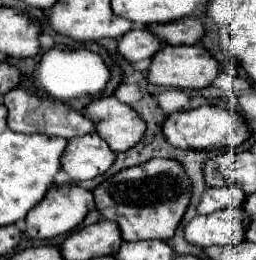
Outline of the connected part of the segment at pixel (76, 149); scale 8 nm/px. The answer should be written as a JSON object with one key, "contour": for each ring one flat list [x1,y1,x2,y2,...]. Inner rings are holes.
{"contour":[[97,134,75,136,67,142,67,148,61,156,61,170,73,182,91,180,103,174,113,164,115,152,109,150,107,142]]}

